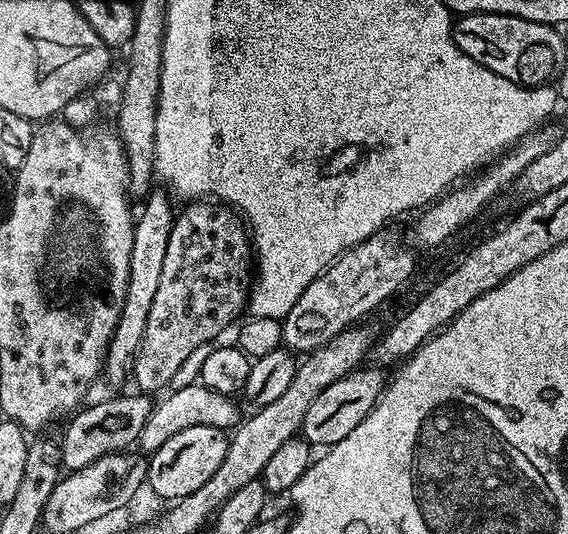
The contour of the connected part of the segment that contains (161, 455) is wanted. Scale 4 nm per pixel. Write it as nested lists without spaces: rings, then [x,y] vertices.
[[[193,426],[189,430],[181,430],[181,434],[173,434],[165,446],[150,453],[147,466],[146,483],[166,502],[174,502],[193,494],[193,490],[205,486],[209,478],[213,478],[217,466],[225,462],[225,450],[229,436],[224,429],[213,426]]]

